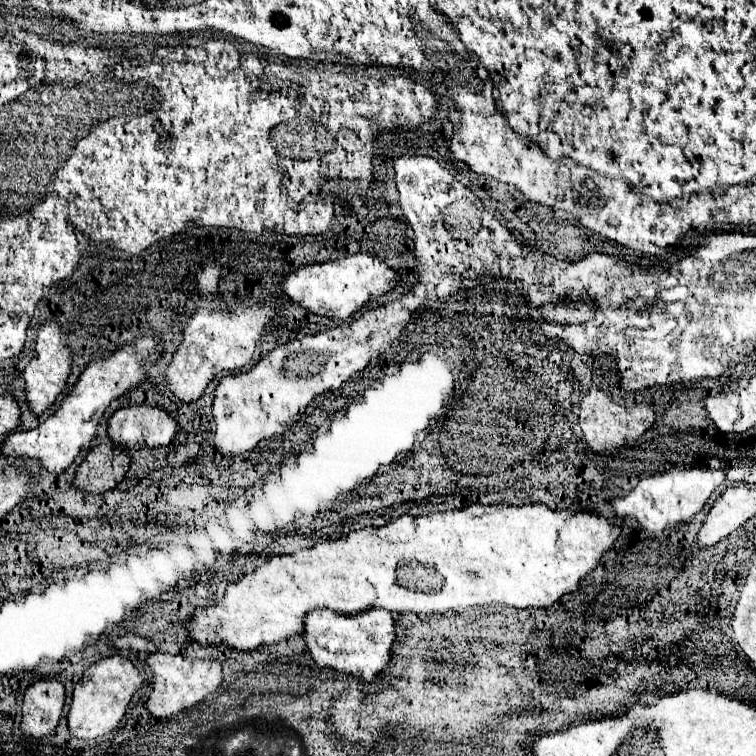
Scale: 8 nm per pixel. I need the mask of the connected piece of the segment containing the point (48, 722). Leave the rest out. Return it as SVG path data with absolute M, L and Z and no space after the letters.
M38 680L28 686L22 704L20 730L36 738L50 734L60 720L64 698L64 686L58 680Z

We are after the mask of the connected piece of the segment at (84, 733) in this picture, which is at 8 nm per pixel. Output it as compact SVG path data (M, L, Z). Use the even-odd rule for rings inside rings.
M114 654L110 658L104 658L92 664L74 686L72 704L68 712L70 734L76 738L86 738L86 740L108 734L112 728L118 726L120 718L124 716L128 708L132 694L138 690L140 684L142 684L142 676L138 674L134 664L126 656Z

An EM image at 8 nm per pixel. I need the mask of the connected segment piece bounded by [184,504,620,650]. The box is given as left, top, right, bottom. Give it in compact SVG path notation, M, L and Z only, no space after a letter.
M470 504L462 510L448 510L448 512L434 512L428 516L410 516L404 514L398 520L374 528L374 526L366 526L362 530L350 532L346 538L336 538L336 540L322 540L318 544L314 544L312 548L304 548L300 552L294 554L276 554L272 558L268 558L260 568L240 576L238 580L230 582L226 588L224 598L208 608L198 610L198 614L188 620L184 624L188 638L206 646L206 644L226 644L230 648L236 650L256 650L258 646L268 646L268 644L278 644L280 640L286 640L290 636L302 634L304 632L304 618L310 610L314 608L328 608L334 610L338 614L358 614L364 612L368 608L386 608L390 612L396 612L394 618L402 618L402 616L414 616L418 612L418 616L422 616L422 612L466 612L466 608L482 608L482 604L506 604L506 608L534 608L534 612L544 612L546 608L550 608L554 602L558 602L564 594L574 592L578 588L578 582L596 568L598 560L602 558L602 554L612 548L614 540L618 538L620 528L608 524L602 516L590 514L590 512L572 512L572 510L550 510L548 506L542 504L528 504L528 506L508 506L508 504L492 504L492 506L484 506L484 504Z

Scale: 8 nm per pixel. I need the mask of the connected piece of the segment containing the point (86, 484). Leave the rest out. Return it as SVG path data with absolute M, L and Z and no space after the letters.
M114 444L94 446L76 470L74 486L86 492L106 492L122 482L130 468L130 452L126 448L114 448Z

